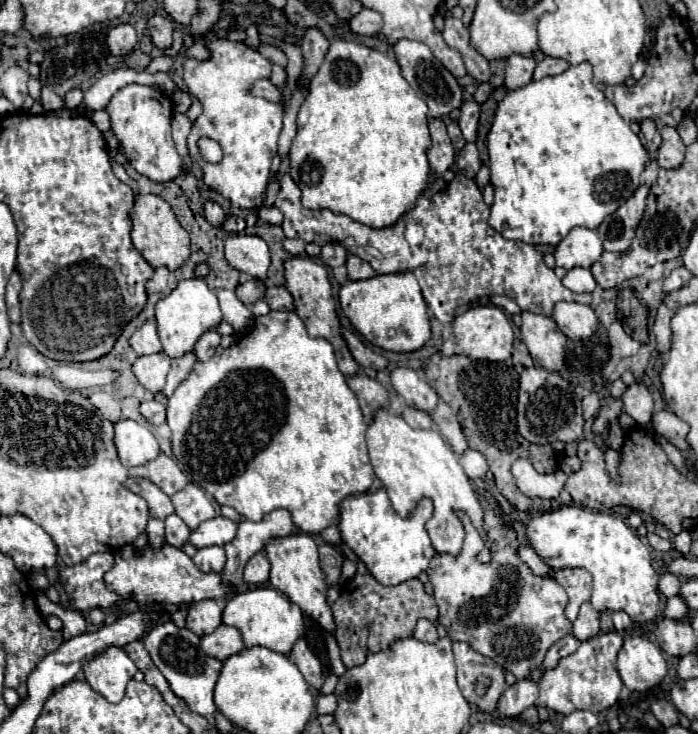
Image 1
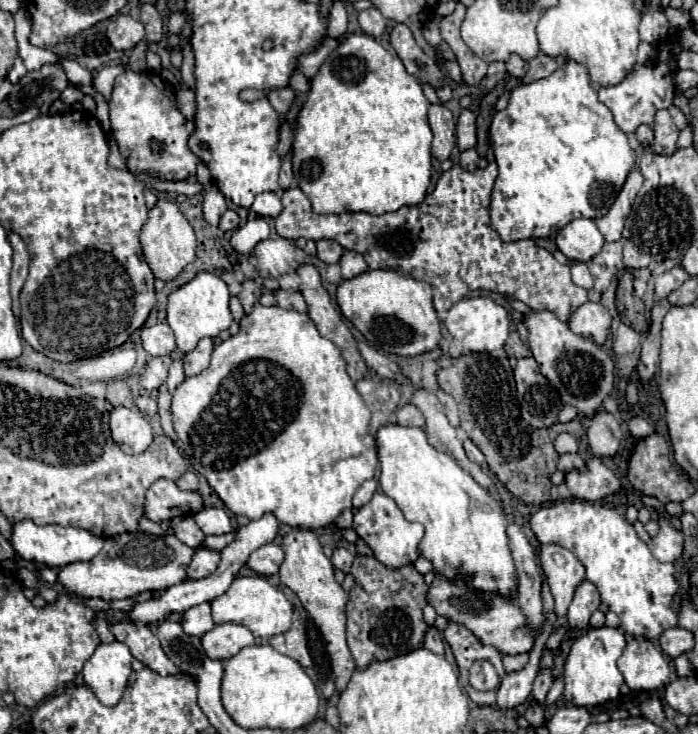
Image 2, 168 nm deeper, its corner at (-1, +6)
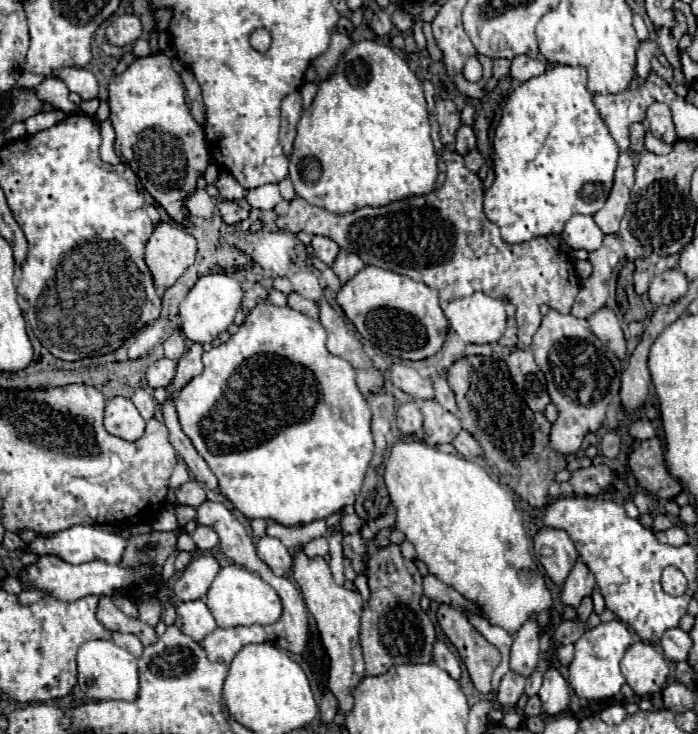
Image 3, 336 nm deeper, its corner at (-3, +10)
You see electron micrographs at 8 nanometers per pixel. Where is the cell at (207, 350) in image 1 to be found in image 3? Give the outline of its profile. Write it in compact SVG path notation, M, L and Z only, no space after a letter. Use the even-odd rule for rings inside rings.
M194 343L186 353L184 357L180 357L178 361L178 369L176 369L176 377L172 381L172 389L178 393L192 377L200 375L202 373L202 345L200 343Z

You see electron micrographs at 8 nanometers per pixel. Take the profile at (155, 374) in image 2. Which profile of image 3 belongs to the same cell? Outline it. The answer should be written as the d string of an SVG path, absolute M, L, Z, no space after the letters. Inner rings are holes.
M158 359L156 363L152 363L146 371L146 379L148 379L148 385L152 389L156 387L168 387L174 379L174 373L176 373L176 361L174 359Z

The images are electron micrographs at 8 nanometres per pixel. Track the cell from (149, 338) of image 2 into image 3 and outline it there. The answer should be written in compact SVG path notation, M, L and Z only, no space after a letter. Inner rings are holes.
M174 331L174 333L164 341L164 355L166 355L168 359L180 359L182 353L184 353L184 349L186 349L184 337L182 337L178 331Z

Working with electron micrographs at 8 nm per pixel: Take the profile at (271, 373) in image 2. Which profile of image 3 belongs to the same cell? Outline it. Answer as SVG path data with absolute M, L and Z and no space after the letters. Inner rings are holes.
M272 303L256 305L226 343L202 357L204 371L174 399L182 431L216 473L222 493L248 519L272 519L280 525L300 525L326 519L344 505L354 505L368 463L374 455L370 409L356 387L354 367L328 353L320 321Z

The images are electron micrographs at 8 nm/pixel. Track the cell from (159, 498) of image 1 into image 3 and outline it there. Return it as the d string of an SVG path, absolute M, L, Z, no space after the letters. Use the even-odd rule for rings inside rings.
M188 481L188 483L184 483L182 487L176 489L176 499L182 505L198 507L200 503L206 501L206 489L198 481Z

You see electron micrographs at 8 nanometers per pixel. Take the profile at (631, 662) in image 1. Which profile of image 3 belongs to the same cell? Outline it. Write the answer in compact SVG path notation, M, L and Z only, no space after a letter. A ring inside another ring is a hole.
M644 641L634 643L626 651L620 661L620 669L636 695L652 695L662 691L668 679L668 663L664 655L652 643Z

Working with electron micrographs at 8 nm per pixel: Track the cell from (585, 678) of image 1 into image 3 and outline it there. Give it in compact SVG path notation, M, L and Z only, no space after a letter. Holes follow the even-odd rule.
M614 619L610 623L600 623L594 629L584 631L584 635L574 643L576 653L570 663L570 687L576 691L578 697L584 699L606 699L620 691L620 687L626 683L624 675L620 673L620 659L624 657L626 649L634 643L632 633L628 627Z

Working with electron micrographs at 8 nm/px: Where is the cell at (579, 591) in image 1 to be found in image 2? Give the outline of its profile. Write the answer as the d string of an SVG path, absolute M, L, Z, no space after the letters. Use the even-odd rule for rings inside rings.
M542 545L540 563L556 601L556 617L558 621L564 621L574 591L586 577L586 567L574 557L574 553L560 545Z

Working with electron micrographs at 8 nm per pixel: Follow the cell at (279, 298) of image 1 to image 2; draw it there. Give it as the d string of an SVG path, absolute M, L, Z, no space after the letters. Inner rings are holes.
M278 289L278 291L274 291L274 297L276 297L276 303L278 303L282 309L294 309L294 311L306 313L304 297L302 297L298 291L284 291L284 289Z

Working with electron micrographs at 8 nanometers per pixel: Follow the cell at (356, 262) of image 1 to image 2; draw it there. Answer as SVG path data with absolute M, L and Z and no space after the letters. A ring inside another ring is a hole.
M344 251L342 259L340 259L340 267L342 267L342 279L352 279L352 277L368 271L368 263L364 261L364 257L354 251Z

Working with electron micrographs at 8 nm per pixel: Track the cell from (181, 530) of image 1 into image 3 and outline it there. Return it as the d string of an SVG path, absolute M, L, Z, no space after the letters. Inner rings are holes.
M198 525L198 527L194 529L192 539L196 541L198 549L202 549L202 551L214 549L214 547L218 545L218 541L220 541L220 539L218 539L218 535L216 535L216 531L214 531L212 527L204 527L204 525Z

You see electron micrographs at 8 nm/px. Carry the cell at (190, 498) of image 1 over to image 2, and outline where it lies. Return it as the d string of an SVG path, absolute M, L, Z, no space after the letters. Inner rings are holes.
M186 471L178 483L176 483L180 489L186 489L186 491L198 491L200 489L200 483L198 477L192 473L192 471Z

